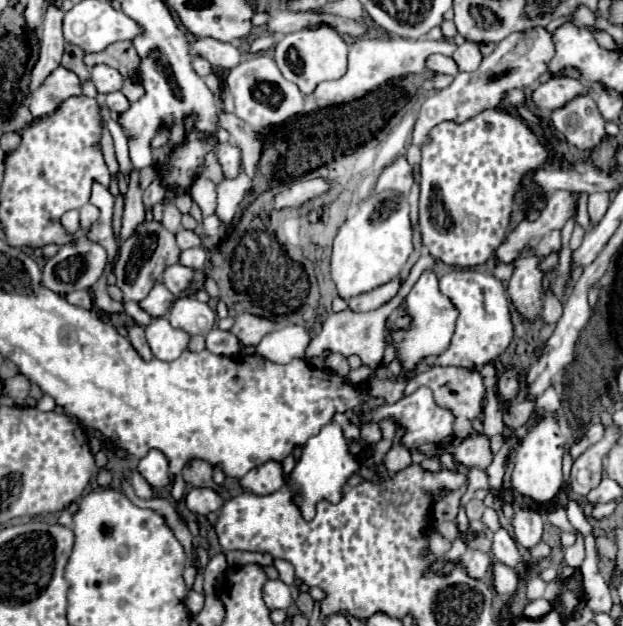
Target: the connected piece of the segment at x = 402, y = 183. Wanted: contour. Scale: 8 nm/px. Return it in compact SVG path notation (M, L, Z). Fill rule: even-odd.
M405 156L397 158L393 164L389 164L375 186L375 192L381 190L397 190L397 192L409 192L413 186L415 178L413 178L413 166L407 162Z

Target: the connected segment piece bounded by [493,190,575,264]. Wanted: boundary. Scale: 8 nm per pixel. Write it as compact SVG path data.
M557 190L553 194L547 196L547 208L541 212L541 216L531 222L531 220L523 220L501 244L499 248L493 252L493 258L499 262L509 264L513 258L523 256L523 254L547 254L547 252L557 252L561 248L561 228L567 222L567 218L575 214L575 198L571 192L565 190Z

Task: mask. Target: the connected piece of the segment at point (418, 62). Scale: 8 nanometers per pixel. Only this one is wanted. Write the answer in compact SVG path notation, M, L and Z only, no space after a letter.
M387 36L387 38L357 40L357 42L349 44L349 70L347 70L347 74L339 80L319 84L317 90L307 96L307 108L321 108L321 106L333 106L333 104L357 100L357 98L369 94L371 90L375 90L377 86L381 86L383 82L387 82L391 78L401 78L401 76L423 72L425 70L425 58L429 54L439 52L439 54L451 56L455 52L455 48L457 48L457 44L453 44L453 42L447 42L447 40L433 42L433 40L427 40L427 38L405 40L405 38L399 38L399 36Z

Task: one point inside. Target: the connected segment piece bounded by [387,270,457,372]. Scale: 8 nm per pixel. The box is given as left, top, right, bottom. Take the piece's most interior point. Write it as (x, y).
(432, 315)

